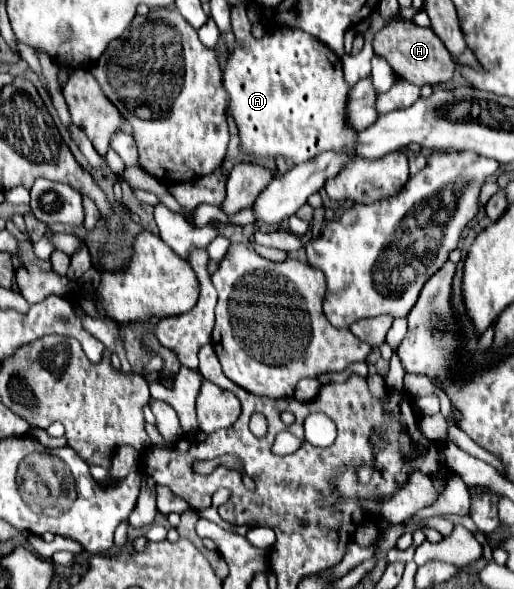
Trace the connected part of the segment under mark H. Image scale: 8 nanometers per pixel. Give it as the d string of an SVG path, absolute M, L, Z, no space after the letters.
M404 19L390 23L380 33L376 33L372 45L374 45L374 53L384 57L390 63L396 77L406 79L418 87L446 83L452 79L454 69L456 69L454 57L450 55L450 51L444 47L440 37L436 37L436 33L432 29L416 27Z

